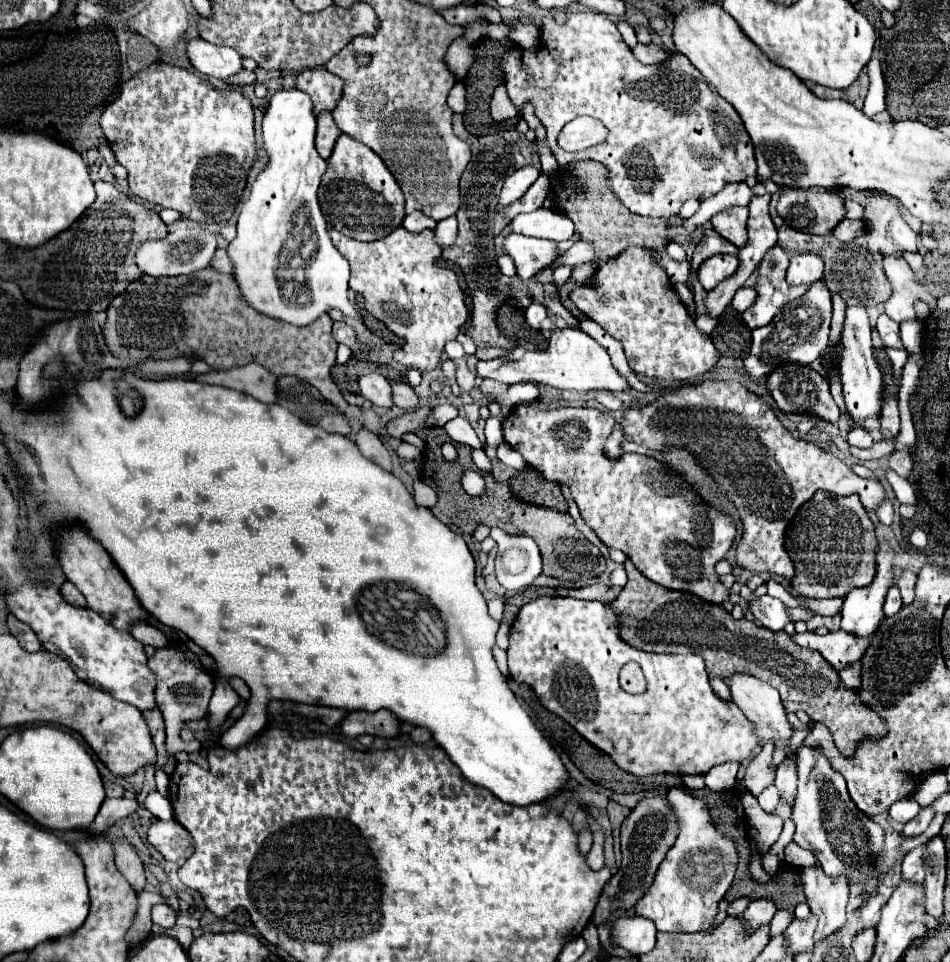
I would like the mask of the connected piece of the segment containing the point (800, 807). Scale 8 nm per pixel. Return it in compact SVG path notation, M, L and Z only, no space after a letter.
M801 747L797 753L799 791L791 819L795 823L793 841L809 849L829 877L843 873L853 881L865 881L871 875L873 861L883 849L883 829L865 817L851 801L845 779L835 773L829 759L817 747Z

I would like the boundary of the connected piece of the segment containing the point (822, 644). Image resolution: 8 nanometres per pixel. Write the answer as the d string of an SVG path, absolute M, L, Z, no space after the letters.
M839 629L835 633L827 633L823 637L815 635L811 631L793 633L791 637L797 645L805 645L809 649L819 651L837 671L841 671L847 663L859 661L871 643L871 637L857 637L843 629Z

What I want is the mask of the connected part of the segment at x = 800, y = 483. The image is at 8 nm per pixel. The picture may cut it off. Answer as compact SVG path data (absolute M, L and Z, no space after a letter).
M707 379L697 385L683 385L675 391L667 391L657 401L627 409L621 417L621 431L629 441L643 445L651 451L663 451L665 447L689 449L703 463L703 469L711 475L721 495L729 499L741 513L739 517L743 523L743 535L741 541L737 543L737 555L735 555L737 565L741 569L749 569L757 573L761 571L775 573L787 581L795 577L795 567L785 549L785 531L793 521L797 509L805 501L809 501L809 497L813 497L815 491L825 489L835 495L857 493L867 511L875 511L887 497L877 479L861 479L853 471L849 473L845 461L835 457L831 451L819 447L817 443L793 437L793 433L789 433L783 427L783 423L777 419L771 405L767 405L759 395L749 391L739 381Z

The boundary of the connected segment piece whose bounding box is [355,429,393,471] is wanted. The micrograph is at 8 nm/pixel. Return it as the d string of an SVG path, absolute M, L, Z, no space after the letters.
M359 429L359 433L355 435L355 443L357 443L359 451L361 451L367 459L375 461L375 463L377 463L379 467L383 467L385 471L393 471L391 453L387 451L387 447L383 445L383 441L381 441L377 435L373 435L373 433L367 431L367 429Z

